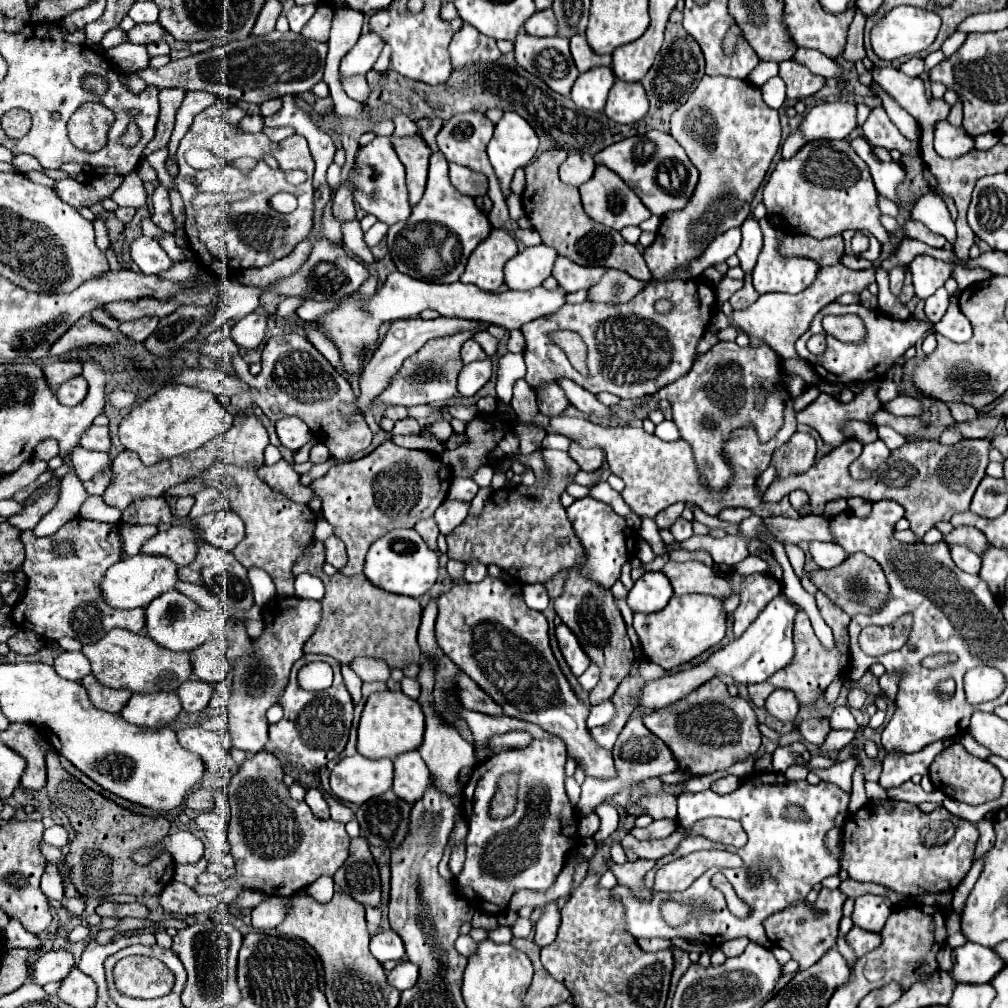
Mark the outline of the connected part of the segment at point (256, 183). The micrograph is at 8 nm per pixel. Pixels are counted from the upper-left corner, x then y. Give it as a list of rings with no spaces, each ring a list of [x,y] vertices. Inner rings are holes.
[[[216,102],[212,106],[208,106],[206,110],[202,110],[196,118],[192,128],[188,130],[188,134],[180,140],[178,152],[176,152],[176,162],[178,162],[178,176],[176,176],[176,188],[182,194],[184,200],[184,216],[186,216],[186,234],[188,234],[188,244],[194,250],[196,256],[200,256],[200,264],[204,264],[206,268],[216,266],[220,268],[222,264],[216,264],[216,260],[226,262],[226,265],[232,264],[232,271],[244,270],[244,268],[262,268],[272,264],[274,260],[284,258],[286,254],[290,254],[294,250],[294,246],[298,242],[304,240],[304,236],[308,236],[308,228],[312,228],[312,174],[314,174],[314,160],[310,156],[308,150],[308,142],[304,136],[294,134],[282,142],[272,142],[268,140],[268,136],[264,132],[242,132],[236,124],[228,124],[224,120],[224,112],[228,110],[228,104],[224,102]],[[270,152],[278,164],[280,170],[272,170],[270,166],[266,166],[266,162],[262,162],[262,154]],[[242,156],[250,156],[254,158],[258,164],[248,170],[242,172],[240,168],[228,164],[230,160],[238,160]],[[284,170],[304,170],[308,174],[308,180],[300,186],[292,186],[284,180]],[[240,190],[248,190],[252,192],[250,198],[238,198]],[[276,192],[290,192],[298,198],[298,208],[290,214],[278,214],[268,206],[268,198]]]

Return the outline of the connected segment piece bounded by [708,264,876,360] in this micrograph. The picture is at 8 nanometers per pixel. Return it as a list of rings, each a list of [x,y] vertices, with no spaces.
[[[836,264],[836,266],[828,266],[828,268],[822,268],[818,274],[816,274],[816,280],[800,294],[780,294],[780,292],[772,292],[772,294],[762,294],[750,308],[746,310],[740,310],[740,312],[732,312],[732,316],[726,316],[724,312],[718,312],[714,318],[712,318],[712,324],[708,326],[708,330],[722,330],[726,328],[728,324],[736,324],[740,322],[740,326],[748,332],[748,334],[754,334],[758,338],[764,338],[770,348],[774,352],[778,352],[782,358],[796,358],[800,360],[800,356],[796,354],[796,340],[808,330],[808,324],[812,322],[812,318],[830,302],[834,302],[838,296],[846,294],[846,292],[854,292],[854,294],[860,294],[870,282],[874,282],[874,274],[876,270],[850,270],[842,264]]]

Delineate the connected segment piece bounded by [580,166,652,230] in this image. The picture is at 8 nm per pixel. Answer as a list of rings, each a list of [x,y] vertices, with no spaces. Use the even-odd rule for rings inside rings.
[[[596,166],[592,180],[588,180],[586,184],[580,186],[580,196],[582,196],[582,204],[584,204],[586,214],[594,222],[610,226],[614,230],[622,230],[624,226],[630,226],[630,224],[638,226],[640,222],[644,222],[652,216],[648,212],[648,208],[642,204],[642,200],[624,184],[624,180],[620,180],[620,176],[616,176],[616,172],[604,168],[604,166]]]

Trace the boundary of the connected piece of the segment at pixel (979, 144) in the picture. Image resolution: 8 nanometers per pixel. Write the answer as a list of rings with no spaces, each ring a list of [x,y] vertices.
[[[988,132],[986,134],[981,134],[980,136],[976,136],[975,140],[975,148],[978,150],[988,150],[994,145],[996,145],[1000,140],[1000,134],[994,134],[994,132]]]

